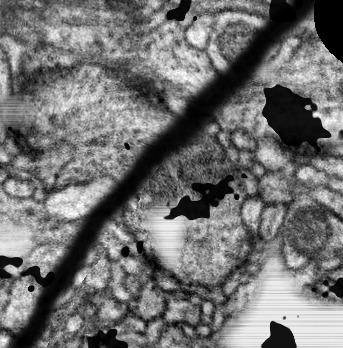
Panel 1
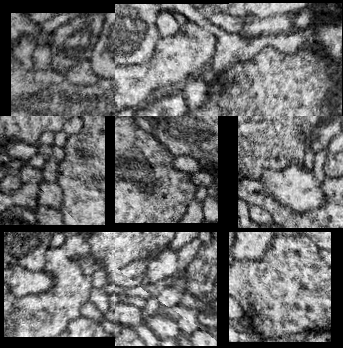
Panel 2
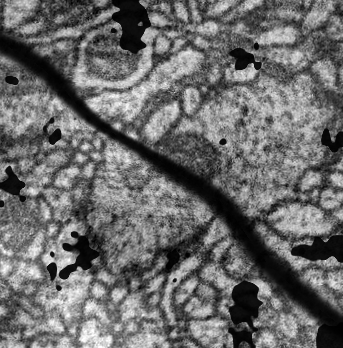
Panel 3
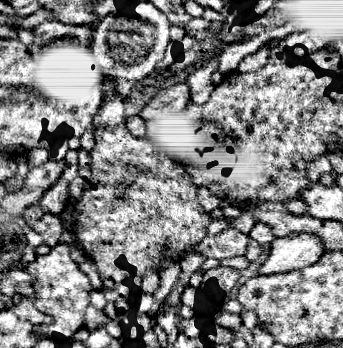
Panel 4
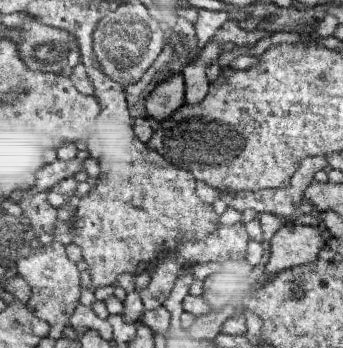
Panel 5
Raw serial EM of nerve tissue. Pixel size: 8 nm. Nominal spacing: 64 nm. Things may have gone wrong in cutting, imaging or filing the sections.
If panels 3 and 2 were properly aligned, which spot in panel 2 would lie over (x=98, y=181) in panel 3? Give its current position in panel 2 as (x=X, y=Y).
(x=68, y=185)

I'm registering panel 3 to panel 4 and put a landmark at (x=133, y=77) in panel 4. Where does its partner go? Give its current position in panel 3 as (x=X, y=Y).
(x=124, y=89)

